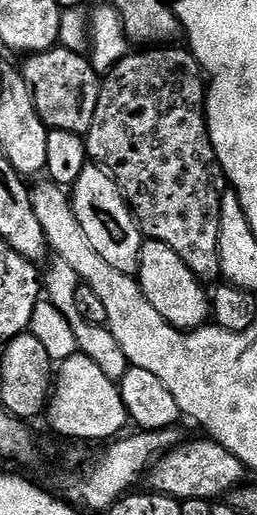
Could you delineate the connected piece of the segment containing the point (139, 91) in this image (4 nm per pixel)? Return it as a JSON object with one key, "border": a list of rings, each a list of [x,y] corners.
{"border":[[[146,47],[141,51],[127,52],[126,57],[101,78],[102,90],[96,103],[96,115],[92,127],[84,134],[86,155],[114,178],[138,220],[143,238],[172,247],[172,251],[188,263],[199,281],[211,283],[220,277],[218,244],[224,174],[212,147],[210,129],[206,126],[207,82],[189,48],[178,48]]]}

